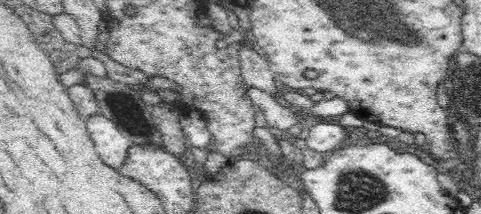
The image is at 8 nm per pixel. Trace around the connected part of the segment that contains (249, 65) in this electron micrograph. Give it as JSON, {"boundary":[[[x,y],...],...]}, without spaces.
{"boundary":[[[243,45],[240,51],[240,71],[248,86],[266,92],[273,100],[281,97],[270,66],[253,48]]]}

